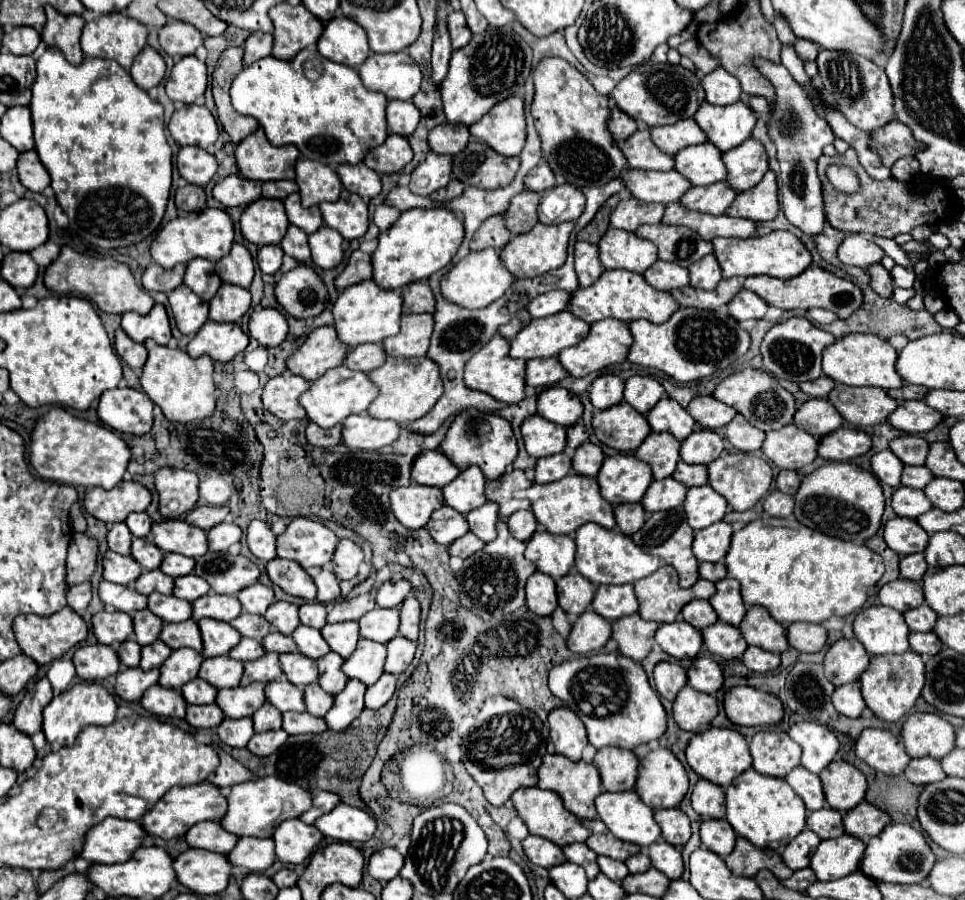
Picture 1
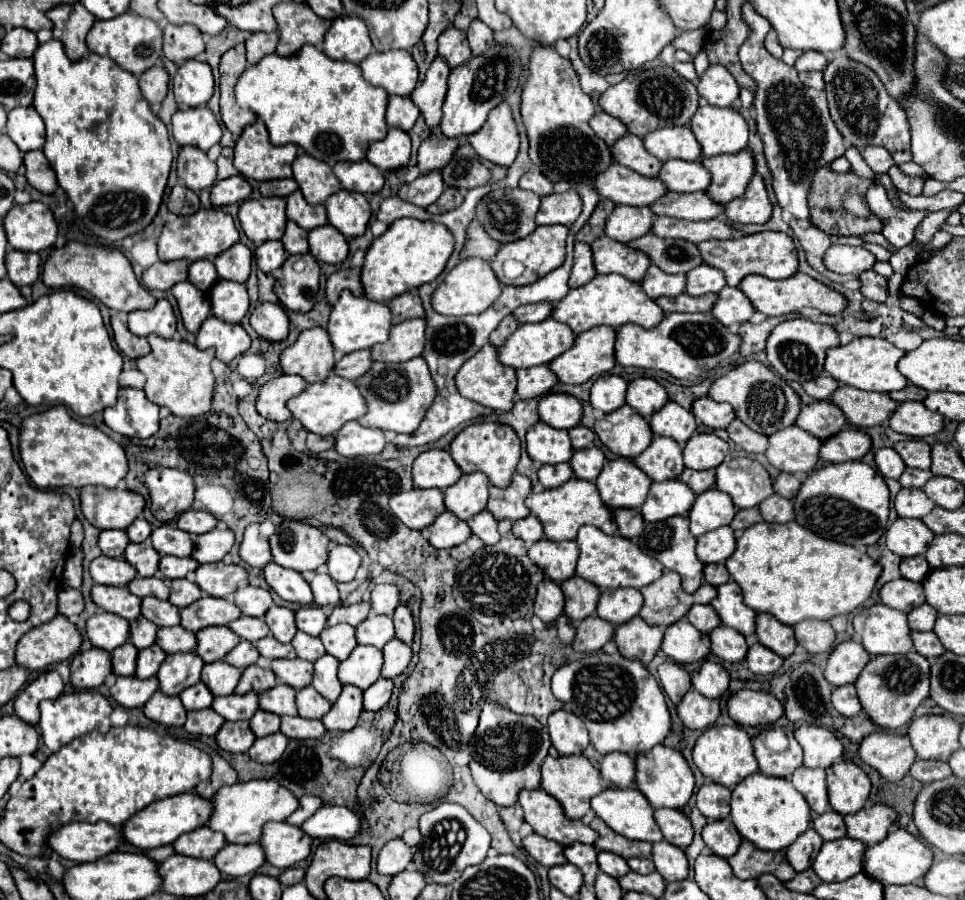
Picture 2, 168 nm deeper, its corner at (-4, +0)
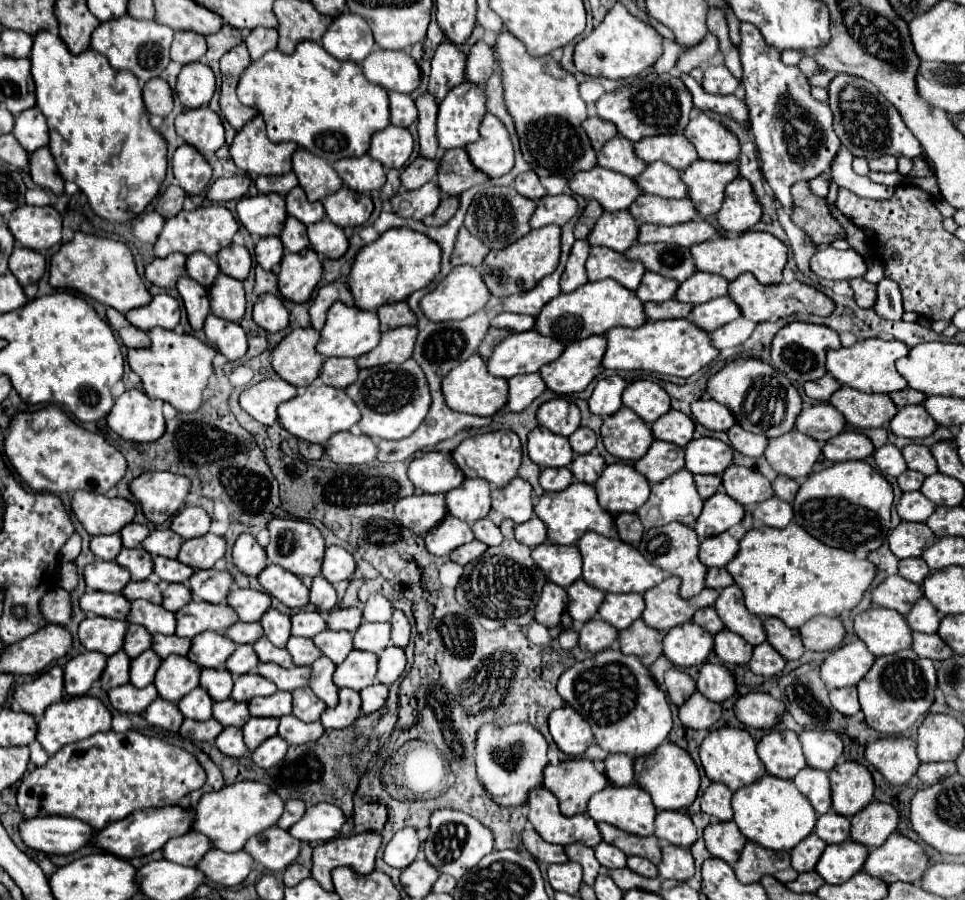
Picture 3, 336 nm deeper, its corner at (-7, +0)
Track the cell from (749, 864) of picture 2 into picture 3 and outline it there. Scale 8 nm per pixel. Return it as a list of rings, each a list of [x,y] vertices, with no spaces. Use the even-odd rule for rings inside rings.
[[[755,842],[745,844],[741,858],[733,866],[733,870],[743,884],[759,882],[765,874],[781,880],[783,884],[793,882],[797,878],[797,872],[789,862],[789,852],[767,850]]]

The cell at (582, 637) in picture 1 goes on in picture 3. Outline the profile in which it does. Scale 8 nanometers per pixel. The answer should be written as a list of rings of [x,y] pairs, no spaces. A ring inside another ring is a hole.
[[[589,620],[583,624],[583,628],[579,632],[579,648],[583,652],[597,654],[597,652],[609,648],[615,638],[617,638],[617,628],[609,626],[603,620]]]

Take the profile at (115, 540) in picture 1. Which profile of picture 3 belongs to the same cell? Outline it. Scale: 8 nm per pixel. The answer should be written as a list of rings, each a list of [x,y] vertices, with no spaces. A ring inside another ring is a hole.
[[[109,534],[109,536],[95,536],[91,540],[91,550],[95,556],[101,560],[115,560],[119,550],[123,548],[121,536],[119,534]]]

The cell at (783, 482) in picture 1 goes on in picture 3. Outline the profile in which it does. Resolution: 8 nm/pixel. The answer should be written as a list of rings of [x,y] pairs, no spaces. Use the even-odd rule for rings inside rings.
[[[777,476],[773,480],[773,490],[775,490],[775,496],[783,498],[785,502],[793,502],[793,498],[799,490],[799,484],[797,484],[797,480],[793,480],[789,476]]]

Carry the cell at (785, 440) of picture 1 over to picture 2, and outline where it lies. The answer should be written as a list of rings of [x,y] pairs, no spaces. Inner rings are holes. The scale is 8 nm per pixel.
[[[788,426],[770,436],[766,458],[780,472],[810,472],[818,462],[820,444],[818,438],[798,426]]]

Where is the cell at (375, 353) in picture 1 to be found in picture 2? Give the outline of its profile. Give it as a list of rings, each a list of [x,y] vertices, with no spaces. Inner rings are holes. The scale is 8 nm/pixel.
[[[358,350],[358,354],[346,354],[334,364],[334,372],[346,380],[356,380],[372,366],[368,350]]]

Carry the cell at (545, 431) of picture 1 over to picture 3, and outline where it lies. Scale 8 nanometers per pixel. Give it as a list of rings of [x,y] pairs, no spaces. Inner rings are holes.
[[[537,426],[537,430],[529,434],[527,450],[529,458],[541,468],[563,468],[573,460],[573,448],[569,440],[561,438],[561,434],[553,434],[543,426]]]

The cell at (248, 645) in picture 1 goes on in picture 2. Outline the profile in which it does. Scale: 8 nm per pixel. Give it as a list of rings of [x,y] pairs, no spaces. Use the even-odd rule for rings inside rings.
[[[242,640],[224,660],[226,660],[228,664],[232,664],[234,668],[244,670],[244,668],[252,666],[252,664],[258,660],[258,656],[260,656],[260,654],[258,654],[256,646],[250,644],[250,642],[246,642],[246,640]]]

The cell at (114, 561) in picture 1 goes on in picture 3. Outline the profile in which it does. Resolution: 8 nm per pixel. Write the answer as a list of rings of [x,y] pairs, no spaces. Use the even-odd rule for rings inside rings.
[[[95,560],[85,566],[85,584],[91,590],[101,590],[101,592],[121,592],[125,584],[129,582],[131,574],[129,570],[121,570],[117,562],[105,562],[105,560]]]

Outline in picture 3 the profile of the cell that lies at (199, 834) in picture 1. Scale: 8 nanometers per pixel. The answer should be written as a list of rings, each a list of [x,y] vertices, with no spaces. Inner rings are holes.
[[[189,832],[179,838],[171,838],[163,846],[163,856],[171,862],[183,864],[183,866],[197,866],[201,858],[211,850],[211,842],[205,834]]]

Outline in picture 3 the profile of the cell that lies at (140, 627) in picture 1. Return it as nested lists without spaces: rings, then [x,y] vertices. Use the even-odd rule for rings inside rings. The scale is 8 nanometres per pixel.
[[[129,624],[127,634],[125,634],[125,646],[123,650],[129,654],[129,658],[137,658],[141,652],[151,648],[151,634],[137,624]]]

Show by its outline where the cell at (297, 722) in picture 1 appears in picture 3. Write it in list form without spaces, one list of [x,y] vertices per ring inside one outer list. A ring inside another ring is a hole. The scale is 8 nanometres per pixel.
[[[283,716],[279,718],[279,722],[279,736],[285,738],[289,744],[307,744],[321,738],[321,734],[325,732],[321,722],[307,724],[301,722],[297,716]]]

